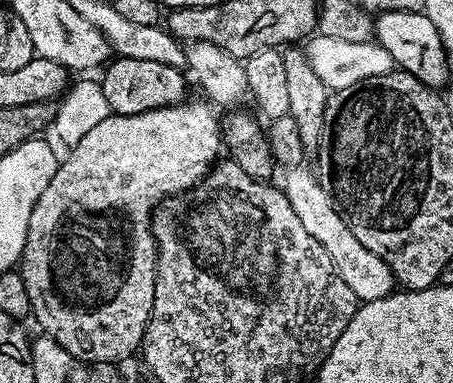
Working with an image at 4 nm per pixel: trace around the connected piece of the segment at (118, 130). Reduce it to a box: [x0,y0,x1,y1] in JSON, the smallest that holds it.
[18,101,222,365]

